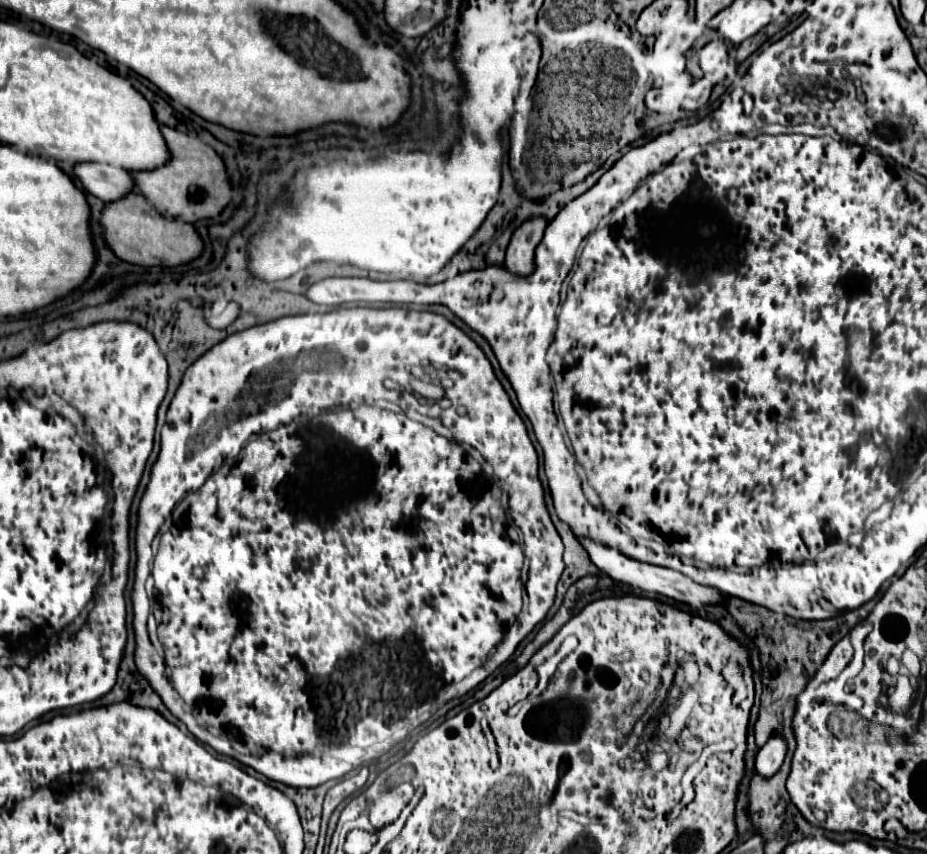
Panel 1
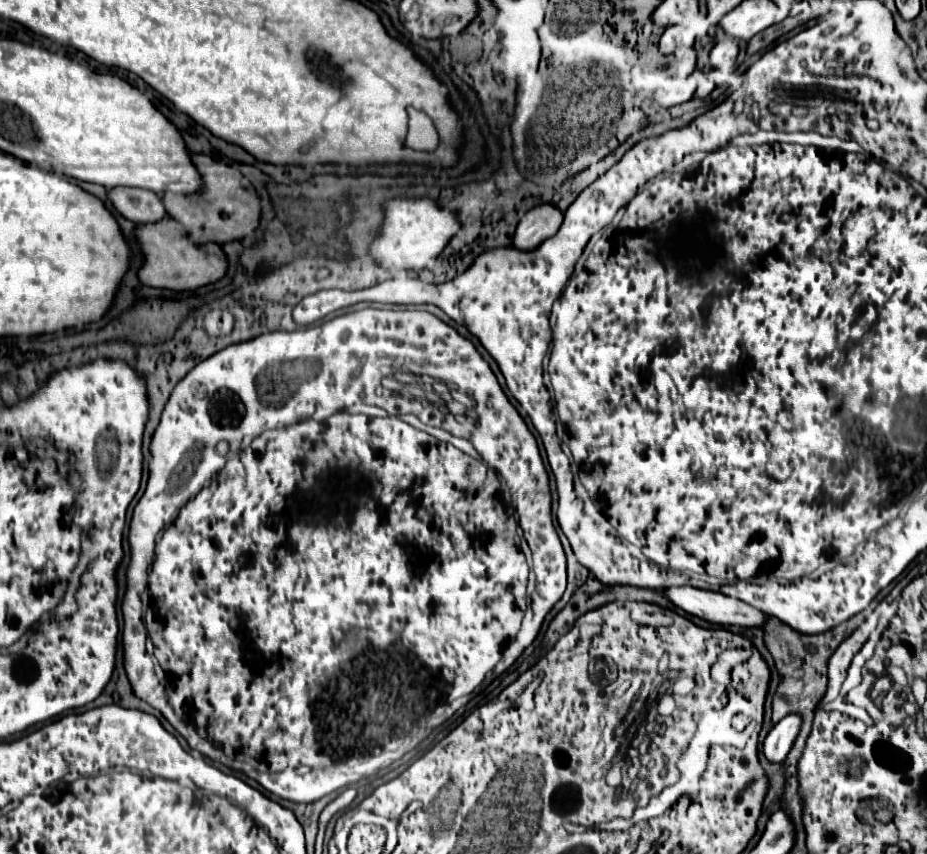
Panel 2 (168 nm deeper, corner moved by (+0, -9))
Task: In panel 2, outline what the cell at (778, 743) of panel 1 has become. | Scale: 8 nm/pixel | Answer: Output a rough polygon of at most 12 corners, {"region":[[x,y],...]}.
{"region":[[799,715],[783,717],[765,737],[769,763],[783,763],[799,733]]}

